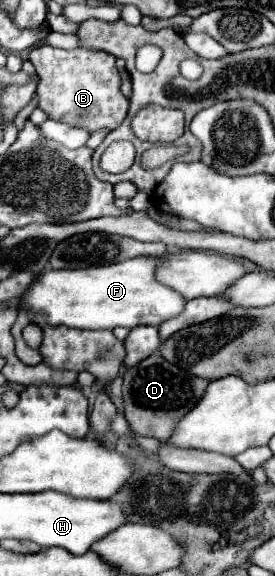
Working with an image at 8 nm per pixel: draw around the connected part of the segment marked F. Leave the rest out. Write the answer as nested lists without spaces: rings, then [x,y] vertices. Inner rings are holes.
[[[136,257],[116,265],[88,269],[46,271],[42,279],[22,295],[24,307],[44,311],[50,325],[70,325],[76,329],[114,329],[134,325],[160,325],[184,311],[186,299],[172,287],[156,281],[156,257]]]

